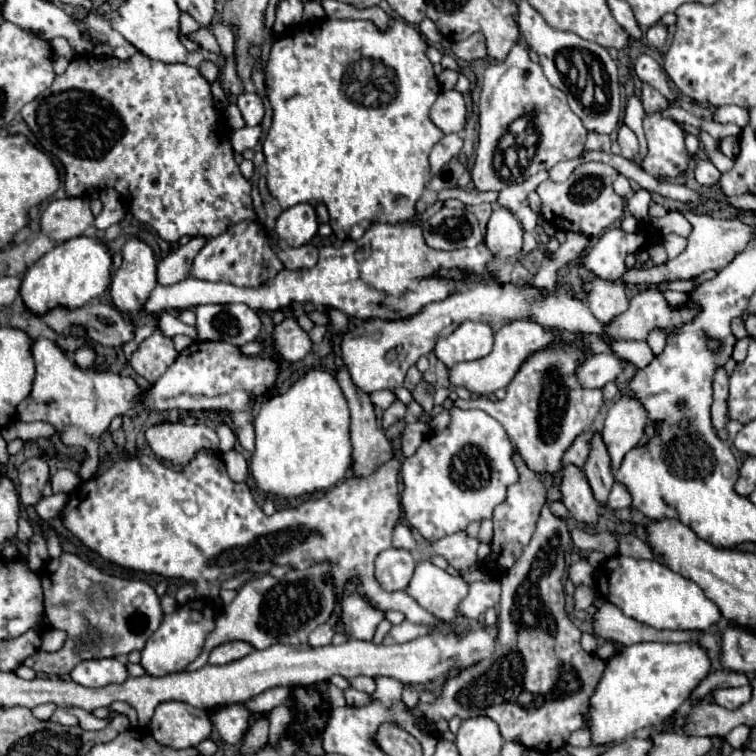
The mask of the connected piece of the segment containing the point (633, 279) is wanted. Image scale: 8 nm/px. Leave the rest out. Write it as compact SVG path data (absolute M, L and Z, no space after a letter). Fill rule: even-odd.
M690 208L678 210L690 224L692 224L692 234L688 236L688 246L686 250L672 258L666 260L664 264L656 264L656 266L642 266L642 268L630 268L626 270L618 280L614 280L616 284L646 284L646 286L660 286L666 282L674 282L674 280L688 280L694 278L706 270L720 270L724 268L734 254L738 254L738 250L746 248L746 242L750 242L750 238L754 236L750 226L746 226L740 220L720 220L720 218L712 218L708 214L696 214Z

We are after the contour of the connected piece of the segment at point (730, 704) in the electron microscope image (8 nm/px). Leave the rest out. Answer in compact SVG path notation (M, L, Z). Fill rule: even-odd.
M742 686L742 688L720 688L720 690L714 690L710 696L712 696L712 700L718 706L728 708L728 710L734 710L734 708L742 706L742 702L748 702L750 700L750 686Z

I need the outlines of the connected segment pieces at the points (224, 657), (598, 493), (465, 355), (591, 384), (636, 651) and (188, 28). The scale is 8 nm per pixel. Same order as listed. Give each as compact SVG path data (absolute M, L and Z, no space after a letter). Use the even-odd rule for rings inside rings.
M226 642L222 646L216 646L212 652L210 652L210 660L208 664L214 664L214 666L222 666L222 664L230 664L234 660L240 660L244 658L246 654L250 654L254 648L248 644L248 642Z
M598 434L594 436L592 452L590 452L590 458L584 466L584 474L588 478L588 484L594 492L596 502L600 504L600 508L606 508L610 490L612 490L616 480L614 480L614 470L612 470L612 464L610 464L608 450L606 450L606 446L604 446L604 442Z
M464 322L450 336L438 340L434 352L450 368L456 362L478 360L492 352L494 334L486 322Z
M588 354L576 370L578 382L584 388L602 388L606 382L614 382L628 362L618 360L616 354Z
M644 642L622 646L618 654L606 662L606 670L588 700L584 724L592 734L592 744L618 744L642 728L660 726L664 720L674 716L686 698L690 698L692 690L708 674L708 670L708 654L700 646L694 646L694 642Z
M182 14L180 16L180 32L182 32L182 36L190 38L198 28L200 28L198 22L194 22L194 18L190 18L188 14Z

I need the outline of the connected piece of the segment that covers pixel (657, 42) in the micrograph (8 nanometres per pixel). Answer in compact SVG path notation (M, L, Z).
M656 24L656 26L652 26L652 28L646 32L648 44L650 44L650 46L656 46L656 48L662 48L662 46L664 46L666 36L668 36L668 30L666 30L666 26L662 26L662 24Z

